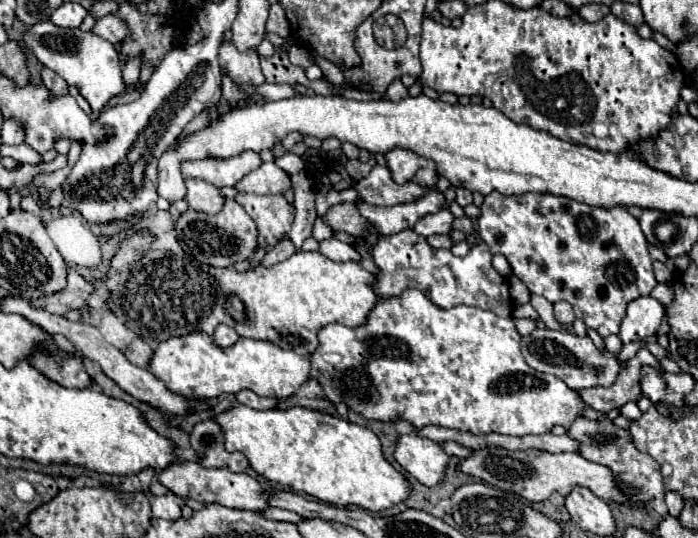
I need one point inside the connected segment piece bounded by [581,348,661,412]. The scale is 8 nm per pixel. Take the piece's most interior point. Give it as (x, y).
(625, 389)

